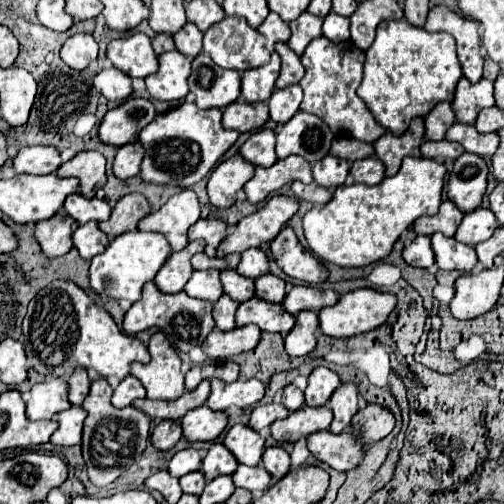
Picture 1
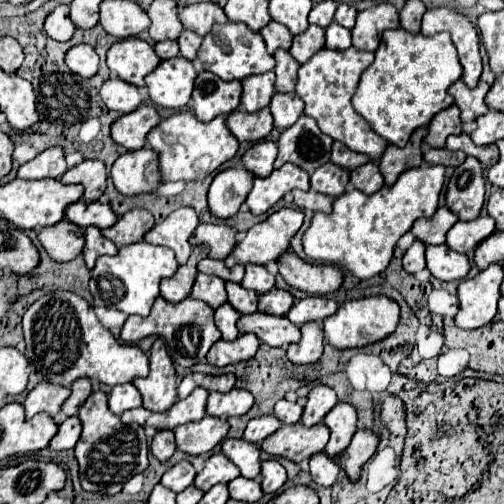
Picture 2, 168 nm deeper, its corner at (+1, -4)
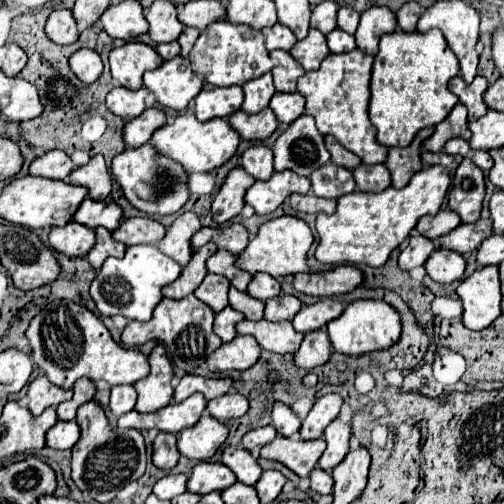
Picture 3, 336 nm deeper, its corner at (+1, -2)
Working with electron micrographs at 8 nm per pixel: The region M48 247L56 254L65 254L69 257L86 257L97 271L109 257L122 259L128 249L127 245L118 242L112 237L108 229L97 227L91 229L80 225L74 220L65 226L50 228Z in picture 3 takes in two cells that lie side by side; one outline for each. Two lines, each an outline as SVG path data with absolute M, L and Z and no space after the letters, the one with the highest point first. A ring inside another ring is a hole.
M74 220L65 226L50 228L48 247L56 254L65 254L69 257L86 257L89 250L96 243L95 230L80 225Z
M97 227L97 229L94 230L96 243L94 247L89 250L86 258L88 258L91 266L98 271L107 258L116 257L122 259L128 246L114 239L112 232L109 232L108 229Z

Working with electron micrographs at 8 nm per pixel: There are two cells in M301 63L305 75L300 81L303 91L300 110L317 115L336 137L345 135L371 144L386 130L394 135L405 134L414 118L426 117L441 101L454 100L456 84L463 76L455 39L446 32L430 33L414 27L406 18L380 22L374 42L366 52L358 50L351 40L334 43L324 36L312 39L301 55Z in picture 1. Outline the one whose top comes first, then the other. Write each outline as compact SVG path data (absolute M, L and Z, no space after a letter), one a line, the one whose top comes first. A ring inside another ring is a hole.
M406 18L384 20L379 23L372 46L365 52L363 77L356 93L362 99L374 119L387 131L401 136L409 130L414 118L426 117L441 101L454 100L454 92L463 71L457 56L455 39L446 32L430 33L424 28L410 25Z
M324 36L312 39L301 55L301 63L305 69L300 81L303 91L301 111L317 115L336 137L345 135L373 144L386 133L356 93L363 77L365 52L358 50L351 40L334 43Z

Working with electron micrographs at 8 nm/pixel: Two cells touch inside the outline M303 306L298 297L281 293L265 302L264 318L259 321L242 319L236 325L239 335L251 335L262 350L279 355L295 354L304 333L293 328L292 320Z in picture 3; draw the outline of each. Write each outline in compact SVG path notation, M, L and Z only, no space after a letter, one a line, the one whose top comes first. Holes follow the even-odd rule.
M281 293L265 302L264 319L274 322L293 320L302 306L298 297Z
M242 319L236 325L239 335L251 335L262 350L279 355L295 354L303 342L304 333L293 328L292 320L269 321L261 319L250 321Z

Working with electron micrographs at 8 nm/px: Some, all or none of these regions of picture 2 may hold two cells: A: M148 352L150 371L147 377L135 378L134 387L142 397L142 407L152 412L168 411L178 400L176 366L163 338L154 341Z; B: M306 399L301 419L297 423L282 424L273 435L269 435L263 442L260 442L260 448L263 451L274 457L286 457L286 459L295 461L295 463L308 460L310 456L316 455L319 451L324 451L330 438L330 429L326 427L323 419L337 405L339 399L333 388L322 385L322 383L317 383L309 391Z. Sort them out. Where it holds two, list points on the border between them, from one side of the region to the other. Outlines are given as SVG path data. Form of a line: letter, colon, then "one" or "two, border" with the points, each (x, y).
A: one
B: two, border (300, 419), (306, 426), (322, 422)

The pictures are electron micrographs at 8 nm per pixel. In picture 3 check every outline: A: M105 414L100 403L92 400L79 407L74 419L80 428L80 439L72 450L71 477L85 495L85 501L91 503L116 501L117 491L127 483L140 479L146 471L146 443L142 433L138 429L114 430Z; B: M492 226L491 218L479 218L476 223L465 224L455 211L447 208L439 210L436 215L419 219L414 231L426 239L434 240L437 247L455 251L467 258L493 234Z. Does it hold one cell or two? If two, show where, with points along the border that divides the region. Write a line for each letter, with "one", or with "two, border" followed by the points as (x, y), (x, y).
A: one
B: two, border (461, 223), (445, 234), (442, 234), (436, 241)

